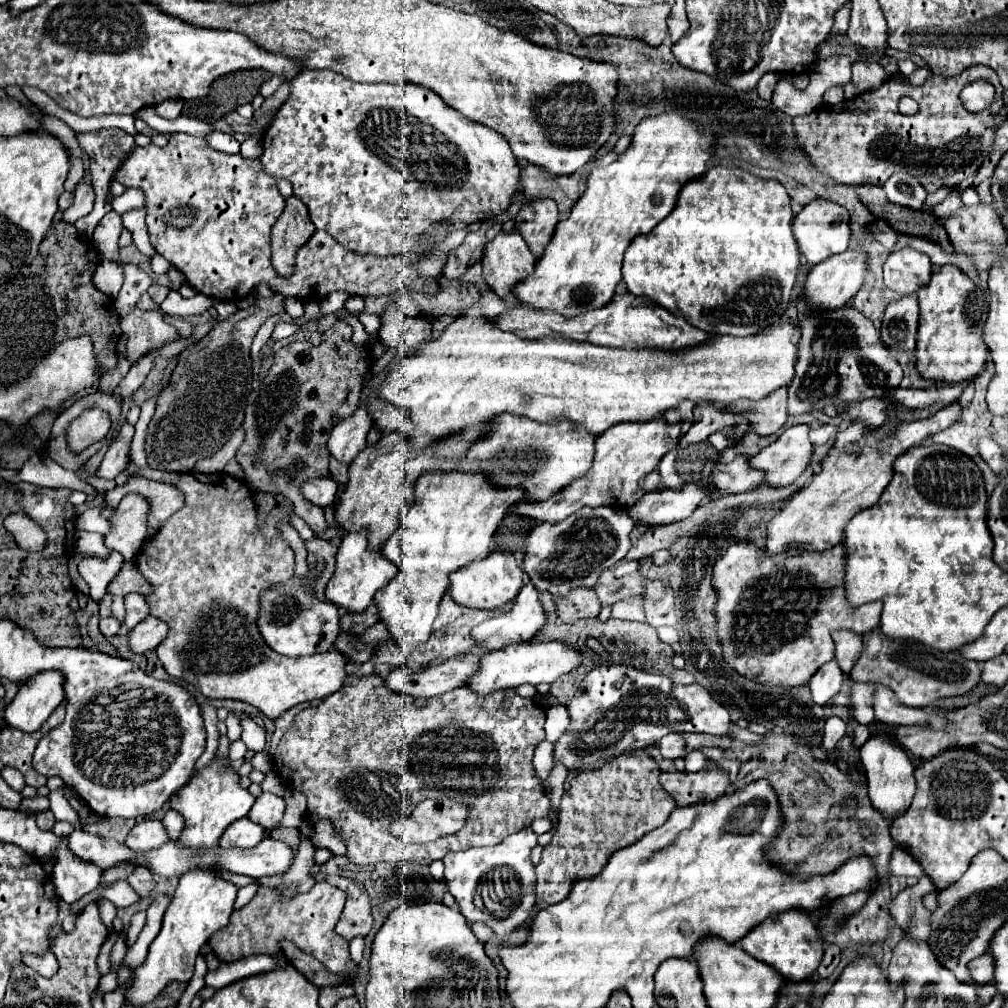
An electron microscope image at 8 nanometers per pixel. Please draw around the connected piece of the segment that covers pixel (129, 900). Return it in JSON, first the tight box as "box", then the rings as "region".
{"box":[71,881,138,914],"region":[[[114,881],[114,883],[110,883],[110,885],[98,886],[82,897],[80,901],[71,905],[71,913],[78,914],[90,902],[100,899],[108,899],[108,901],[112,901],[116,907],[128,907],[128,905],[132,905],[134,901],[138,901],[138,897],[136,897],[136,893],[134,893],[134,889],[130,887],[128,881]]]}

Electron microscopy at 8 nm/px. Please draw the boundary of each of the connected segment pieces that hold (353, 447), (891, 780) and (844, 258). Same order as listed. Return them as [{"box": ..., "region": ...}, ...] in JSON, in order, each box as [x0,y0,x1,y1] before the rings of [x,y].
[{"box":[328,403,372,463],"region":[[[360,403],[350,417],[344,417],[332,429],[332,437],[328,441],[330,453],[338,461],[350,463],[366,447],[366,435],[370,427],[372,427],[372,417],[368,413],[368,405]]]},{"box":[860,733,916,821],"region":[[[880,733],[880,735],[872,735],[862,747],[860,747],[860,761],[862,767],[866,771],[866,779],[868,779],[868,795],[872,805],[882,811],[882,815],[892,821],[892,817],[900,815],[908,803],[912,803],[914,791],[916,791],[916,783],[912,777],[914,765],[906,753],[906,749],[902,749],[902,745],[898,745],[894,741],[892,735],[888,733]]]},{"box":[804,249,870,309],"region":[[[846,249],[840,255],[832,255],[828,257],[828,261],[822,261],[820,265],[812,267],[808,277],[806,277],[806,285],[804,285],[804,295],[806,301],[814,307],[822,307],[822,309],[840,309],[844,307],[862,287],[866,275],[868,275],[868,263],[870,263],[870,255],[866,251],[850,251]]]}]

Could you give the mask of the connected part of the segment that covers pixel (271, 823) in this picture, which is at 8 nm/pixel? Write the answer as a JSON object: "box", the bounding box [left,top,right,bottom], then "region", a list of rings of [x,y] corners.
{"box":[248,793,286,829],"region":[[[262,793],[252,805],[248,817],[252,817],[252,821],[256,821],[266,829],[274,829],[282,821],[284,811],[286,811],[286,803],[282,797],[274,793]]]}

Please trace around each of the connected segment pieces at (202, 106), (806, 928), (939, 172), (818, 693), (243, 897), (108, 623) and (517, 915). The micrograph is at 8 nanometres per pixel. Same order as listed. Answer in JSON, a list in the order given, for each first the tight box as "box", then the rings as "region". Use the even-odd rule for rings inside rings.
[{"box":[182,69,272,121],"region":[[[242,69],[228,73],[212,83],[212,89],[206,97],[196,101],[184,101],[182,115],[200,119],[200,121],[216,121],[234,111],[242,103],[250,103],[264,81],[272,75],[266,69]]]},{"box":[740,909,824,981],"region":[[[788,909],[784,913],[774,913],[772,917],[766,917],[760,925],[756,925],[740,939],[740,945],[748,955],[774,967],[790,981],[808,979],[818,969],[824,953],[824,939],[820,931],[814,925],[812,917],[802,909]]]},{"box":[794,65,1004,193],"region":[[[972,65],[962,75],[950,79],[932,75],[918,87],[906,79],[888,77],[878,89],[860,93],[852,103],[844,103],[842,109],[824,105],[808,115],[794,117],[794,141],[804,157],[808,157],[810,167],[838,183],[884,185],[896,167],[910,165],[924,167],[924,187],[928,193],[958,185],[988,159],[996,137],[996,113],[970,113],[960,105],[960,91],[976,79],[988,79],[996,87],[996,103],[1002,103],[1004,89],[998,75],[984,65]],[[904,95],[912,97],[920,107],[914,117],[898,113],[898,99]]]},{"box":[808,659,842,705],"region":[[[836,659],[822,665],[822,669],[818,669],[818,673],[808,681],[812,701],[818,705],[828,705],[832,697],[840,691],[840,685],[842,685],[842,669],[836,665]]]},{"box":[234,883,260,909],"region":[[[250,883],[250,885],[246,885],[246,887],[242,887],[240,891],[238,891],[238,899],[236,899],[236,905],[234,905],[234,909],[240,909],[240,907],[244,907],[254,895],[256,895],[256,891],[260,889],[260,885],[258,883]]]},{"box":[102,615,122,637],"region":[[[110,615],[110,617],[102,619],[102,635],[106,635],[106,637],[116,635],[116,633],[120,631],[120,627],[122,627],[122,623],[120,623],[114,615]]]},{"box":[442,827,538,935],"region":[[[526,827],[518,833],[508,835],[500,845],[472,847],[468,851],[450,853],[442,859],[446,865],[444,881],[448,883],[448,891],[454,895],[468,923],[482,921],[490,925],[498,935],[506,935],[528,919],[530,909],[536,903],[536,873],[530,861],[530,851],[538,845],[536,839],[538,835],[530,827]],[[476,895],[482,899],[482,909],[474,903]]]}]

